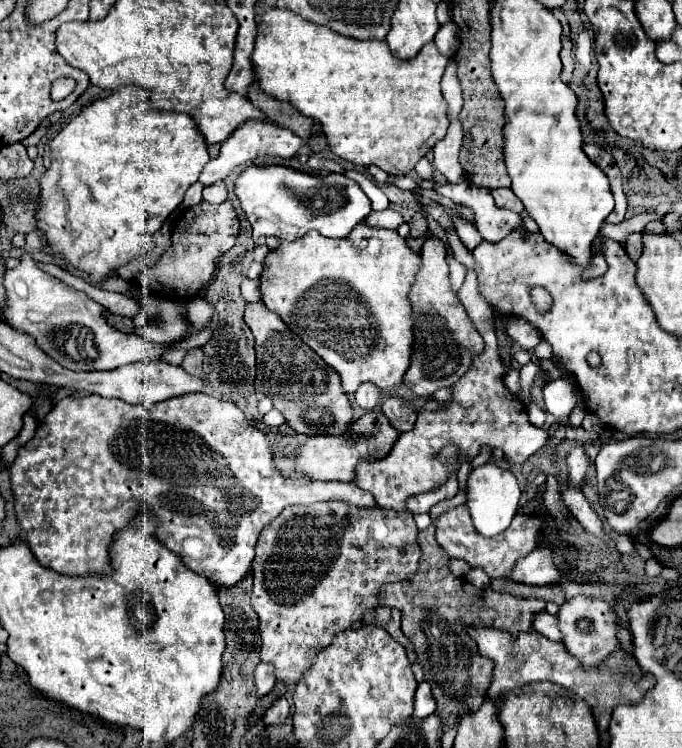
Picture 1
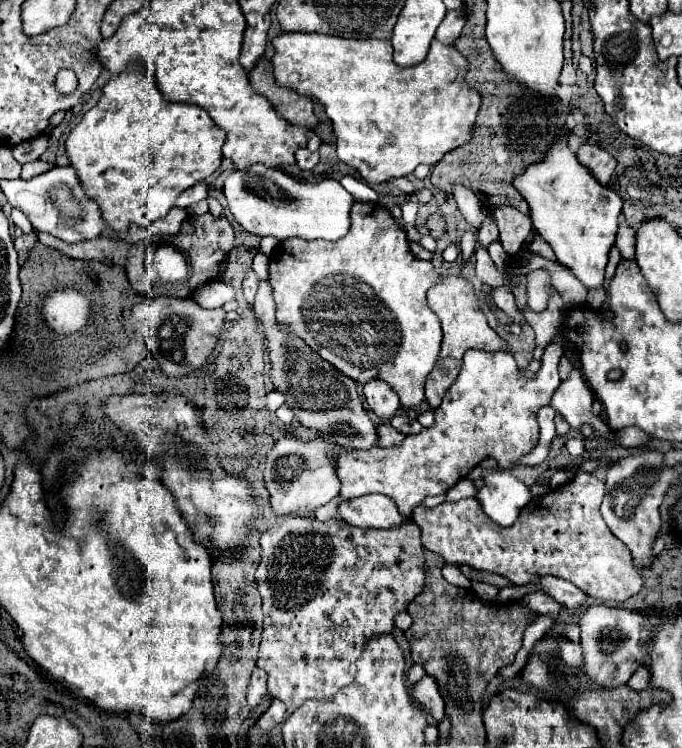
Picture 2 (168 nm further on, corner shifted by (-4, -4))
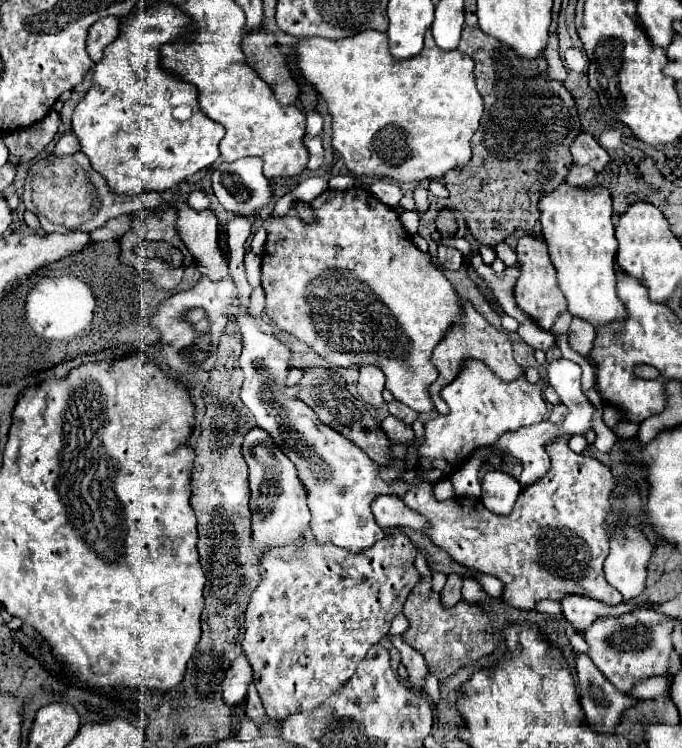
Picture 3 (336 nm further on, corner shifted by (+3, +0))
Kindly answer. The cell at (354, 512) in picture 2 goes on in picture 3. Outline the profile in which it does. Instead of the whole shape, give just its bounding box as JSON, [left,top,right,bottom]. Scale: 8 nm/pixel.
[372,495,428,531]

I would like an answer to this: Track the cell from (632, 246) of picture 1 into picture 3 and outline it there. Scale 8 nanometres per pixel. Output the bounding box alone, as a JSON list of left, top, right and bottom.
[570,133,610,173]

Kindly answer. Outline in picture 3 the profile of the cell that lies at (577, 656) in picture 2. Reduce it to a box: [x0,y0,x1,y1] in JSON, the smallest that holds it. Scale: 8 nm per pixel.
[574,653,634,727]

